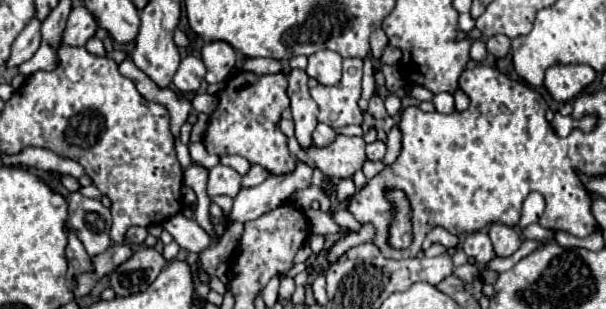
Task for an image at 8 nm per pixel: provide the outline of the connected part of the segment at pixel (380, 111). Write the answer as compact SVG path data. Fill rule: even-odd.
M374 94L374 96L370 98L370 102L368 102L368 110L366 110L366 112L372 114L374 118L384 118L384 116L386 116L386 108L384 108L382 98Z

